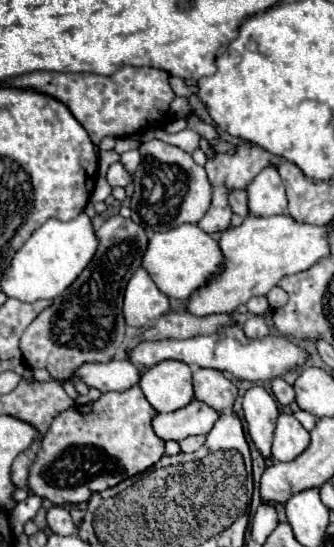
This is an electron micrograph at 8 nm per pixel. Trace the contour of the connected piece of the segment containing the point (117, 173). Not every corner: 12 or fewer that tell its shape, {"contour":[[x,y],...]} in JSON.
{"contour":[[122,162],[112,164],[108,170],[108,184],[126,188],[132,174]]}

